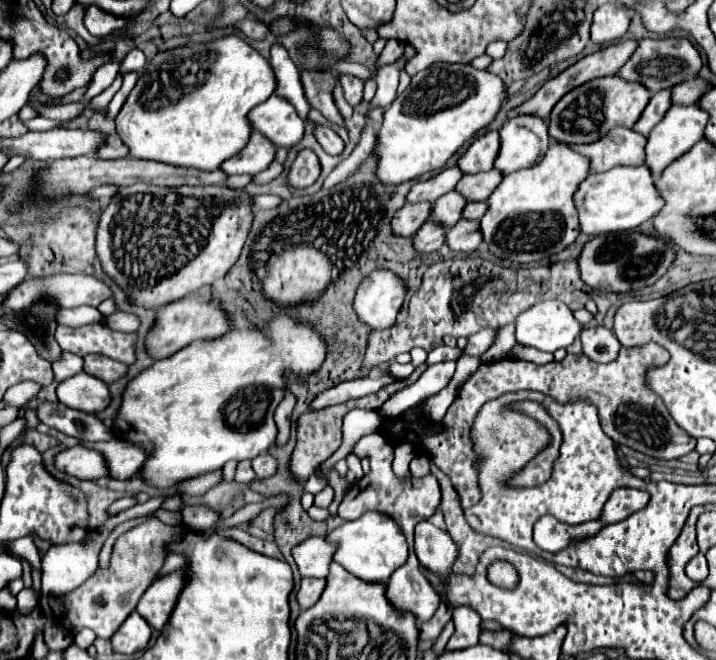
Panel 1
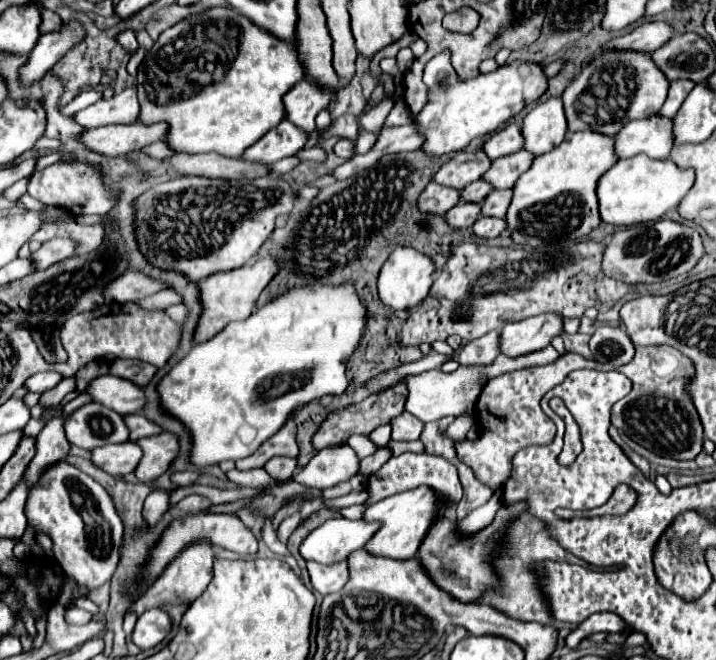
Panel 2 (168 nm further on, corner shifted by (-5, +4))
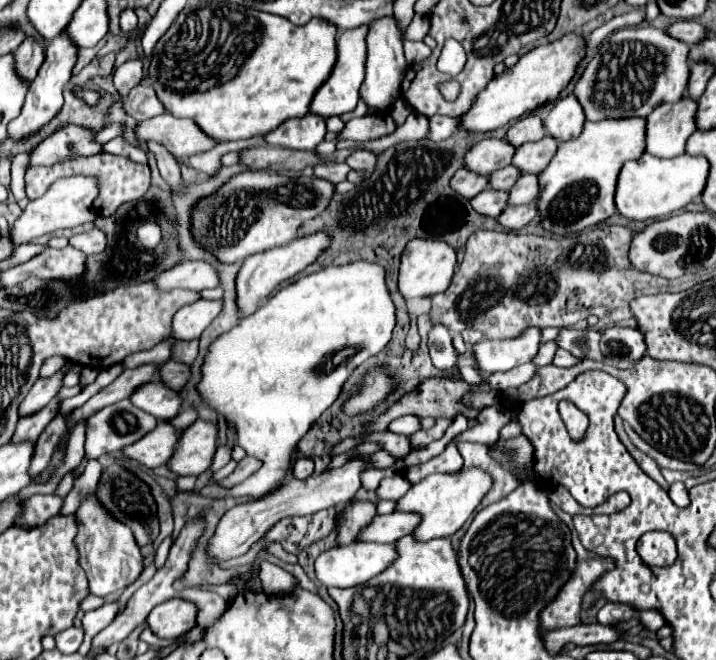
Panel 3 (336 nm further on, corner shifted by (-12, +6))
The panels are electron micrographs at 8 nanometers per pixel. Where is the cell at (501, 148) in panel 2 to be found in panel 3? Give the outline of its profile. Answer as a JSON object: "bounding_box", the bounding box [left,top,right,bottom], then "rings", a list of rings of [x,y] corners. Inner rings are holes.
{"bounding_box":[506,115,544,147],"rings":[[[526,115],[526,117],[518,119],[506,133],[506,141],[512,147],[520,147],[522,143],[538,141],[542,137],[544,137],[544,127],[542,127],[542,119],[538,115]]]}

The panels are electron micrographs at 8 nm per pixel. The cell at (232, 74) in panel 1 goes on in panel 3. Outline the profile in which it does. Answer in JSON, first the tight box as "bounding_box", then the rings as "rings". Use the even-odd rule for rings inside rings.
{"bounding_box":[148,1,336,141],"rings":[[[200,1],[194,7],[184,7],[176,21],[170,25],[170,29],[160,37],[160,41],[154,47],[152,59],[150,59],[150,67],[148,67],[148,79],[152,81],[152,87],[160,99],[160,103],[164,105],[164,109],[168,113],[172,113],[174,117],[190,117],[210,139],[214,141],[240,141],[240,139],[252,139],[258,135],[266,135],[270,131],[274,131],[278,125],[282,125],[288,119],[294,117],[304,117],[308,113],[308,105],[312,101],[312,95],[316,93],[316,89],[328,79],[332,65],[336,61],[336,27],[326,23],[326,21],[312,21],[304,27],[292,25],[288,19],[278,17],[278,15],[268,15],[256,9],[248,9],[242,5],[228,5],[228,3],[206,3]]]}

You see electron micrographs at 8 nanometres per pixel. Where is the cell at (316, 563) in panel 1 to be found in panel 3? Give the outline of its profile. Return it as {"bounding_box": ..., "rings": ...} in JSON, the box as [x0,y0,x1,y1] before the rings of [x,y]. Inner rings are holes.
{"bounding_box":[356,513,420,543],"rings":[[[390,513],[390,515],[376,515],[372,519],[372,523],[368,523],[364,529],[360,529],[356,541],[374,541],[374,543],[394,543],[396,539],[412,533],[412,529],[416,527],[416,521],[420,521],[420,517],[416,517],[414,513]]]}

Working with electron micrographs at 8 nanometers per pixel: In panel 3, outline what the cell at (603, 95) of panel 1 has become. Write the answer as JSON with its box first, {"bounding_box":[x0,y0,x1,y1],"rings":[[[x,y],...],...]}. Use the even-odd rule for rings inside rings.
{"bounding_box":[574,27,688,121],"rings":[[[626,27],[612,33],[586,65],[574,85],[588,121],[648,117],[660,103],[676,103],[684,97],[688,81],[688,45],[666,35],[656,27]]]}

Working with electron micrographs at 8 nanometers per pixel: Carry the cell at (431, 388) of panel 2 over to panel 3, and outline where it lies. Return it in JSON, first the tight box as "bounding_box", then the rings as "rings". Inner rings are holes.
{"bounding_box":[554,349,578,367],"rings":[[[558,349],[556,355],[554,355],[554,365],[558,365],[558,367],[570,367],[570,365],[574,365],[576,361],[578,361],[578,357],[574,357],[572,353],[568,353],[568,351],[564,351],[564,349]]]}

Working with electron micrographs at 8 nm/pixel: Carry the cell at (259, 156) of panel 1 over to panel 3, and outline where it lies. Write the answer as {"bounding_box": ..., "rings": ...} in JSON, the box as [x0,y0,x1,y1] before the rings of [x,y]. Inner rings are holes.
{"bounding_box":[264,115,326,151],"rings":[[[304,115],[300,119],[288,119],[284,125],[268,133],[264,139],[268,145],[298,149],[298,151],[314,151],[318,143],[324,141],[326,123],[318,115]]]}

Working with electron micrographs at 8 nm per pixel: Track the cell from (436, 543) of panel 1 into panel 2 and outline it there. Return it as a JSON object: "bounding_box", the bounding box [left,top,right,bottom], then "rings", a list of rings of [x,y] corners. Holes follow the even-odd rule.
{"bounding_box":[457,489,501,533],"rings":[[[501,489],[489,499],[489,503],[485,503],[483,507],[477,507],[475,511],[471,511],[463,521],[457,521],[457,527],[461,533],[477,533],[481,529],[485,529],[495,513],[501,509]]]}

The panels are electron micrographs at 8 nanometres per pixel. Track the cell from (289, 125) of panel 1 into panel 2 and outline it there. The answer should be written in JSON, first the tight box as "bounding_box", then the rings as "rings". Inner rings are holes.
{"bounding_box":[285,79,337,133],"rings":[[[303,79],[285,95],[287,119],[307,133],[315,131],[315,117],[337,99],[337,91],[329,91],[313,79]]]}

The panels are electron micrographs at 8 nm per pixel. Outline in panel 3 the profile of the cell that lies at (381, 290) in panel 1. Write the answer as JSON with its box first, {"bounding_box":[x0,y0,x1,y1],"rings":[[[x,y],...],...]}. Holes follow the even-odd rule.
{"bounding_box":[398,239,456,301],"rings":[[[430,239],[408,241],[400,259],[400,273],[398,273],[400,295],[408,301],[416,297],[432,297],[436,293],[444,293],[452,281],[454,265],[456,265],[456,253],[450,245],[444,245],[442,241],[430,241]]]}

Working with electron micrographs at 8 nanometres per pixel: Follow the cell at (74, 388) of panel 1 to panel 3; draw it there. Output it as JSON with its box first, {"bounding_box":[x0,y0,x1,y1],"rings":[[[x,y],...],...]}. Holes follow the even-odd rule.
{"bounding_box":[130,383,182,421],"rings":[[[146,383],[146,385],[136,387],[130,395],[130,401],[138,409],[152,413],[160,421],[176,417],[180,411],[180,405],[182,405],[178,393],[168,389],[162,383]]]}

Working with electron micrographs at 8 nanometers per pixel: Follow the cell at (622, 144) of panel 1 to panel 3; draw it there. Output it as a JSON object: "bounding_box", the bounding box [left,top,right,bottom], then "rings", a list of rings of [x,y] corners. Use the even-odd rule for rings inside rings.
{"bounding_box":[646,97,696,157],"rings":[[[686,97],[678,103],[658,105],[648,115],[646,151],[656,157],[676,157],[684,153],[686,139],[696,131],[696,103]]]}

